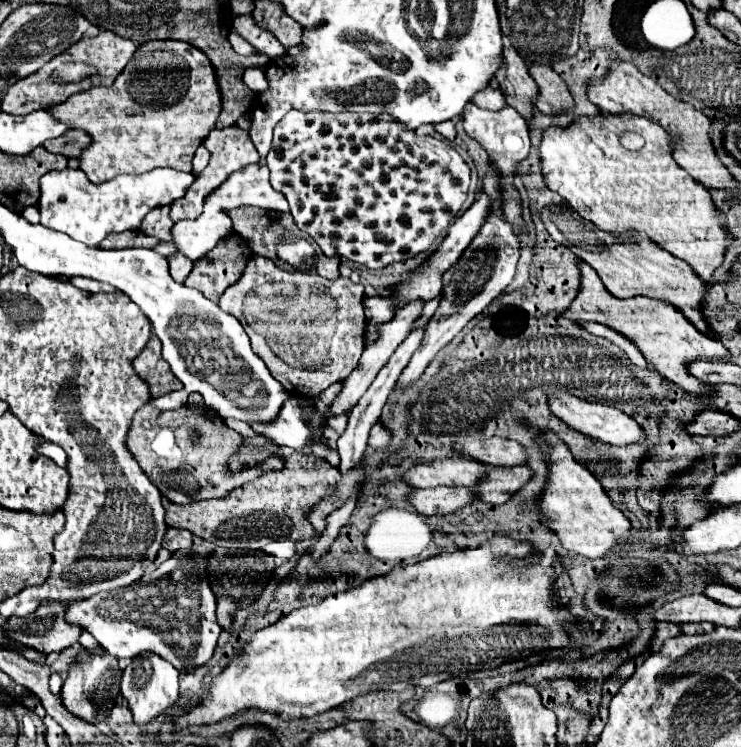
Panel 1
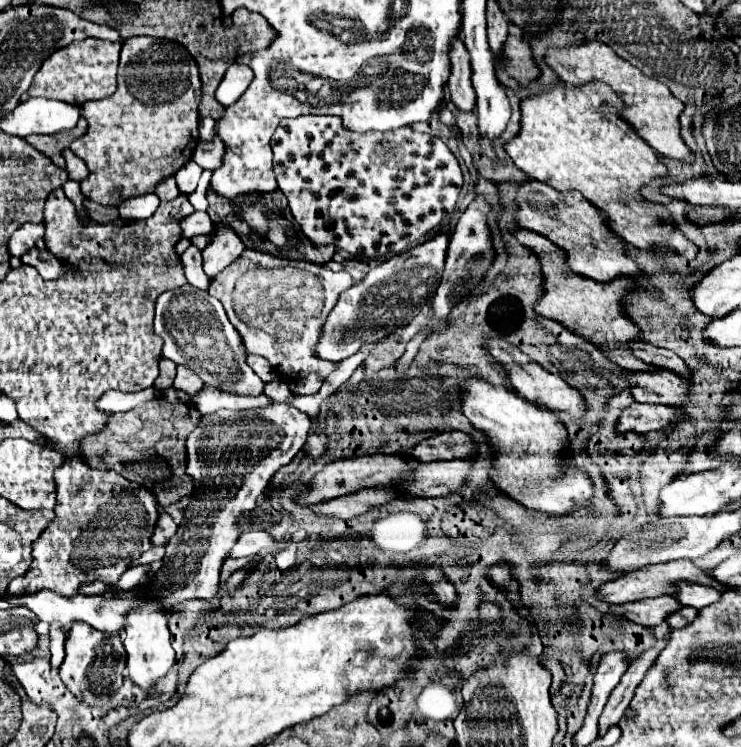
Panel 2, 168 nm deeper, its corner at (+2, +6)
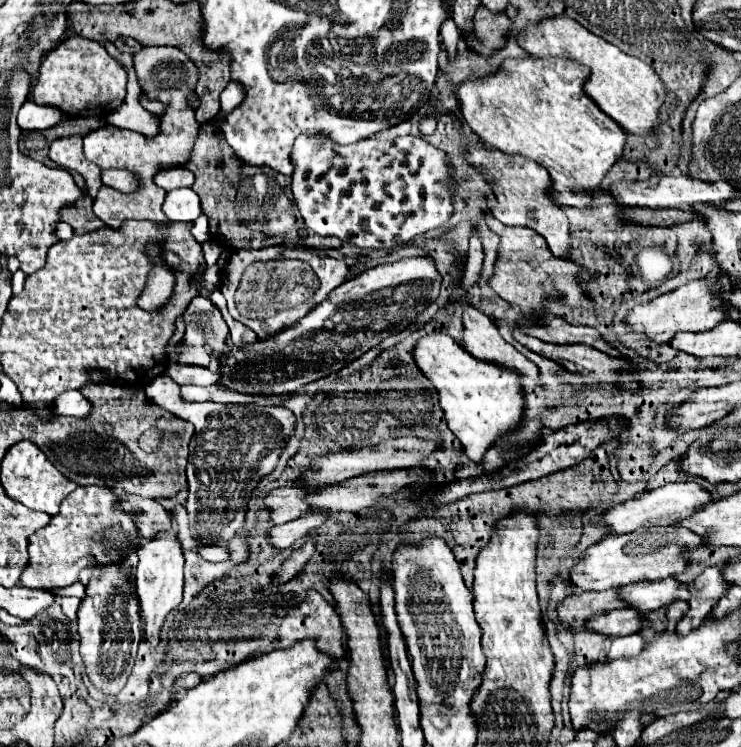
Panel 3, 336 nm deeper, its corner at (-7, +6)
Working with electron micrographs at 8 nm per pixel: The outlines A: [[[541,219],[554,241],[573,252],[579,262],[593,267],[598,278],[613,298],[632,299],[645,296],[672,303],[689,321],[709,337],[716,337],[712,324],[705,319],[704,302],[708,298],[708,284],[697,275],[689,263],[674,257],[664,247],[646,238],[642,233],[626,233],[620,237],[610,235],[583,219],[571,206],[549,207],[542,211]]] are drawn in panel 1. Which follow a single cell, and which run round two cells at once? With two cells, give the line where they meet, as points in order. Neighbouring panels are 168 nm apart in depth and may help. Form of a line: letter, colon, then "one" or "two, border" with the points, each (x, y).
A: one

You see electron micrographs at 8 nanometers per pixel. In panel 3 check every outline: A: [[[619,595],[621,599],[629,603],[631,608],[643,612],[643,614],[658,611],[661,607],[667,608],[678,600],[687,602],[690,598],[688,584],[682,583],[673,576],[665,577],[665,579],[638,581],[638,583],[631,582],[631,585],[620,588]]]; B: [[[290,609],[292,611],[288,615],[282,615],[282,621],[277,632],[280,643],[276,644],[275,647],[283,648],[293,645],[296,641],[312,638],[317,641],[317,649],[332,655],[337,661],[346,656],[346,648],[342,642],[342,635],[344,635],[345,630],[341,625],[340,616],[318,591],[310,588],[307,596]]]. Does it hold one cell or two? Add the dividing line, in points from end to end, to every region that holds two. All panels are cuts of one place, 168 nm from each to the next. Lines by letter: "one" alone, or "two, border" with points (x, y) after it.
A: one
B: one

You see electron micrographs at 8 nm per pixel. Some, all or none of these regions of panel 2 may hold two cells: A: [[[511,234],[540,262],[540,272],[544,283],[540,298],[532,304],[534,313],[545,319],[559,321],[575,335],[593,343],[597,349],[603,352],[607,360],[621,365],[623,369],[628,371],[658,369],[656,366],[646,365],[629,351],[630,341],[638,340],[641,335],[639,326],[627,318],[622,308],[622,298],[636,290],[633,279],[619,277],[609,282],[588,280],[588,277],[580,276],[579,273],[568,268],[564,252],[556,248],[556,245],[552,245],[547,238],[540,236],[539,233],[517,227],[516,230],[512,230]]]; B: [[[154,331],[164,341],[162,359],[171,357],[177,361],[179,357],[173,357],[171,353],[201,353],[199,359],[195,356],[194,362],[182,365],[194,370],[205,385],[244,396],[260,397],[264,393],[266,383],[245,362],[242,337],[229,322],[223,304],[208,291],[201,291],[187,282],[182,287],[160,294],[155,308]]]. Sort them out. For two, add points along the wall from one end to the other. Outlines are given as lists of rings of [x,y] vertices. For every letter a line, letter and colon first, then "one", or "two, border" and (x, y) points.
A: one
B: one

